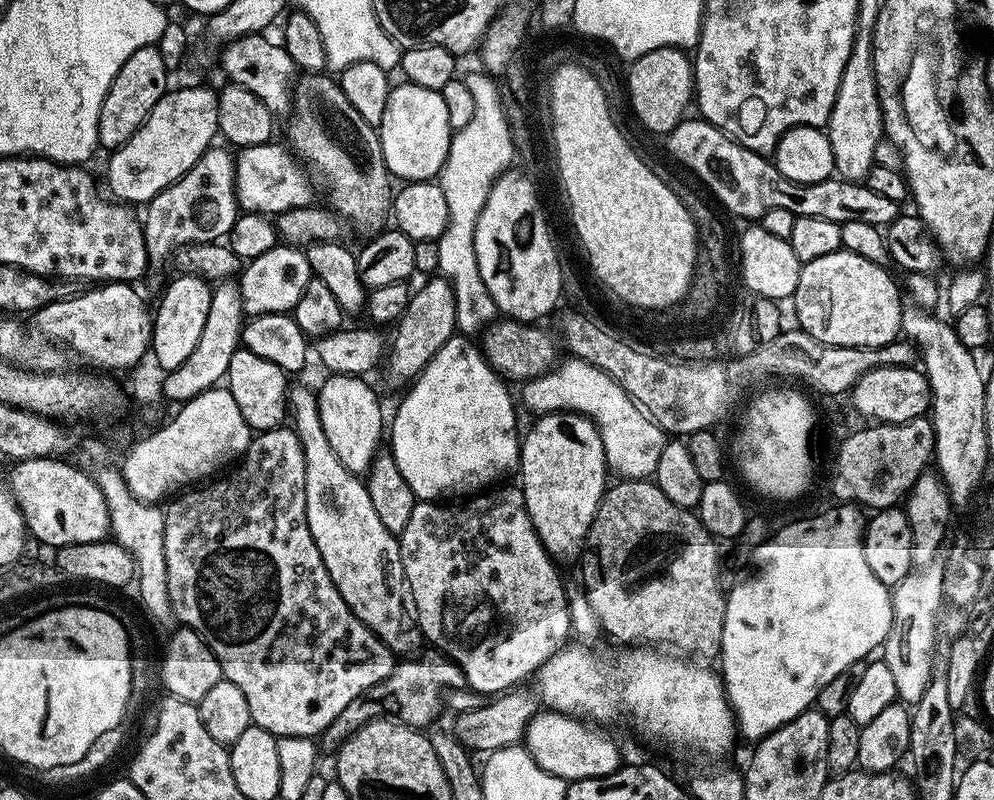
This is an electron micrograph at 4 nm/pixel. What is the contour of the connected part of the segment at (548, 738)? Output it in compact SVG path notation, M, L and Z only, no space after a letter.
M551 710L537 711L536 716L524 731L523 747L551 776L571 782L586 778L602 778L614 774L622 767L620 748L604 732L595 732L591 723Z

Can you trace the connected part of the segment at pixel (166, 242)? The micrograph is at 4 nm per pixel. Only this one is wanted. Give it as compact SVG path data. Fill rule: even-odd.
M227 147L208 148L170 186L149 200L142 212L144 241L149 265L171 261L179 248L187 244L211 244L227 237L238 215L236 202L236 157ZM225 148L225 149L224 149ZM145 211L145 212L144 212Z

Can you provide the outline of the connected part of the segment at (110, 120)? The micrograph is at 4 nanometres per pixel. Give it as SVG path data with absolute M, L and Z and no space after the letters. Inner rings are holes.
M156 46L134 50L134 54L130 54L130 58L122 62L98 114L98 138L101 149L118 149L130 142L130 138L134 138L134 130L138 130L138 126L146 122L150 110L154 110L154 106L164 97L164 93L169 91L168 76L170 70L166 62L162 62L162 54Z

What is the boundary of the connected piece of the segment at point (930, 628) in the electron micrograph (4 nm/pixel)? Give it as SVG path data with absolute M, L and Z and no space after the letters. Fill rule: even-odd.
M933 562L917 567L892 593L892 628L882 645L882 658L894 674L897 697L905 705L915 706L932 677L932 663L936 653L936 623L940 620L940 607L945 607L944 565Z

